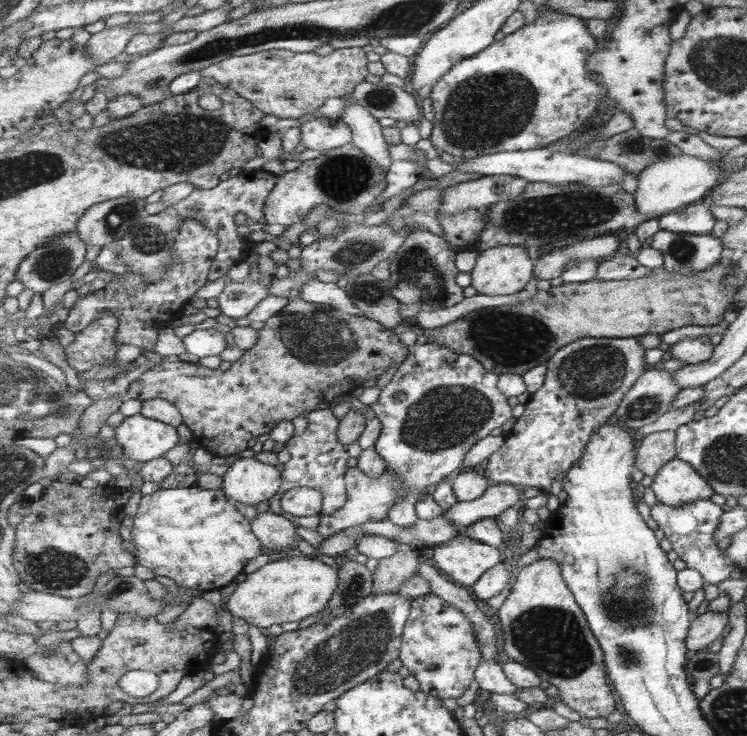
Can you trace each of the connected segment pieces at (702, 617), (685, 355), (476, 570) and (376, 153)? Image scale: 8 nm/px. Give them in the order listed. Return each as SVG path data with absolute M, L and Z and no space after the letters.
M707 610L706 613L694 616L687 638L688 649L697 652L709 647L711 642L723 636L729 621L727 612L713 613Z
M688 336L677 344L669 345L667 357L676 358L689 365L707 362L714 353L716 345L712 336Z
M462 535L436 546L433 560L453 582L471 588L485 573L503 562L503 548Z
M357 100L343 109L340 118L352 130L352 143L364 150L367 157L388 172L393 160L390 144L386 141L384 128L379 124L379 119Z

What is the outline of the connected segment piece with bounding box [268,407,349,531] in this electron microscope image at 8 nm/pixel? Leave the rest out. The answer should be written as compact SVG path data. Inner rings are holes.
M327 407L325 410L315 410L306 418L308 419L308 427L305 432L301 436L295 436L284 446L289 452L291 459L283 465L283 485L281 485L280 493L271 499L268 505L271 511L286 516L295 524L317 531L321 524L322 516L336 513L345 507L345 504L348 502L345 476L348 472L349 452L347 452L345 444L340 442L338 430L340 429L341 420L333 414L331 407ZM298 487L319 490L323 494L323 507L319 515L295 516L284 510L281 506L281 497L289 490Z

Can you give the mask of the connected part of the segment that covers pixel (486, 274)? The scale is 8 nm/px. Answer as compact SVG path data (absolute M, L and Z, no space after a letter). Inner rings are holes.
M496 246L480 251L476 267L470 272L471 285L477 293L489 296L517 295L525 291L535 278L536 262L529 258L527 249L523 246Z

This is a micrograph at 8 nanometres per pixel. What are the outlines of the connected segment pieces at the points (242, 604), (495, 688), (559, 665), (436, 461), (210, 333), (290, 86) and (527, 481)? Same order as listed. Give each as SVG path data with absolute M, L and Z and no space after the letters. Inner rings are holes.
M313 556L285 557L276 561L271 561L259 570L243 576L238 580L234 592L225 601L226 609L233 616L242 618L249 625L269 628L273 624L283 624L283 622L299 622L307 616L321 612L335 596L340 584L340 570L333 570L331 566L323 564L321 560L316 560Z
M484 658L477 667L476 682L479 690L489 690L499 695L515 695L518 686L507 676L504 666L500 666L493 658Z
M539 560L523 567L519 570L519 573L516 577L516 581L512 586L510 593L503 602L503 605L498 609L498 616L500 623L502 625L503 639L504 639L504 650L511 659L514 659L517 662L527 666L527 668L532 668L541 676L544 681L547 681L549 684L555 685L559 694L557 699L565 702L568 706L571 706L573 710L580 712L583 716L587 718L607 718L615 708L617 708L617 694L613 692L613 685L609 684L609 678L607 667L605 666L604 661L604 650L598 641L598 638L592 631L592 628L589 626L588 619L584 610L579 606L579 603L576 601L576 595L572 593L572 590L568 587L568 582L564 579L564 574L561 571L561 564L555 562L555 560Z
M423 343L414 344L408 346L410 350L407 360L404 360L399 364L396 373L391 378L391 381L380 391L379 398L371 405L371 410L377 416L377 419L381 420L383 424L381 437L377 440L374 447L377 454L383 458L383 462L387 462L387 471L393 471L393 474L399 474L399 480L401 480L401 487L399 487L399 499L395 503L395 507L392 508L392 512L388 516L391 522L394 522L401 528L409 528L415 525L418 520L416 505L420 502L420 498L428 489L433 489L437 484L445 481L448 478L453 478L460 469L462 469L465 463L465 454L472 449L477 442L483 440L483 438L489 437L489 434L495 430L495 428L502 427L509 418L513 418L513 406L509 404L509 396L504 393L499 387L500 374L490 371L488 367L484 366L484 363L479 362L473 355L459 354L453 349L438 345L437 343Z
M217 328L195 329L189 336L183 339L187 352L203 356L219 356L223 350L227 350L227 334Z
M345 47L334 49L328 55L317 55L313 52L296 53L287 49L271 49L247 56L232 56L201 70L202 76L216 79L221 85L235 90L241 96L248 98L255 106L278 118L301 118L308 112L313 112L325 104L327 98L345 98L355 92L357 86L365 82L369 76L367 70L367 52L363 47Z
M585 337L560 348L547 362L545 384L532 393L525 404L524 413L518 418L505 440L505 445L489 458L483 475L494 485L511 484L533 487L550 495L551 484L558 476L565 475L585 456L589 440L613 419L620 404L637 380L650 367L647 350L641 338L591 338Z

